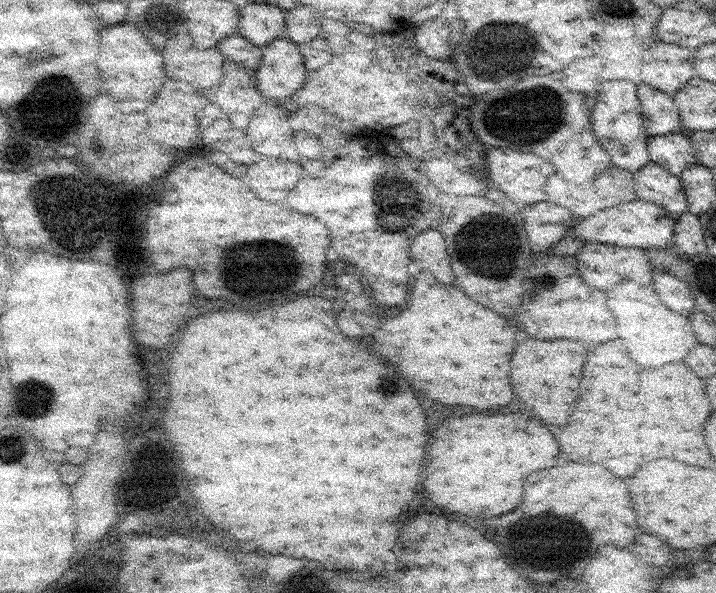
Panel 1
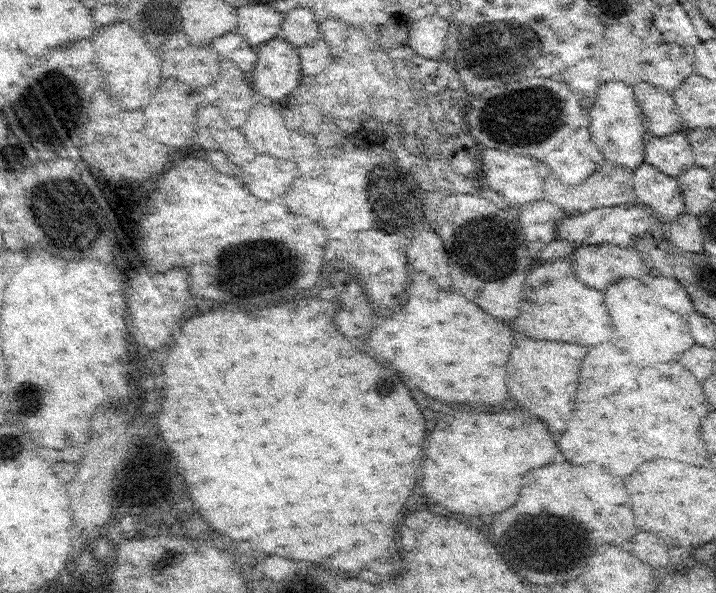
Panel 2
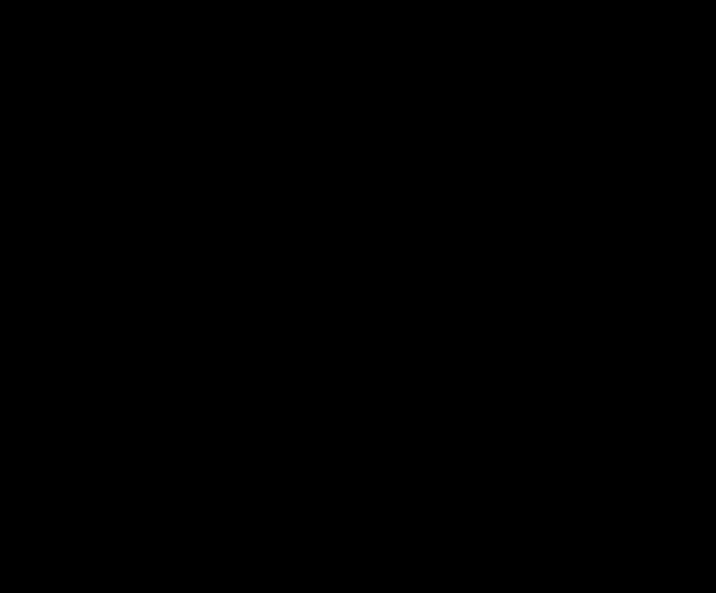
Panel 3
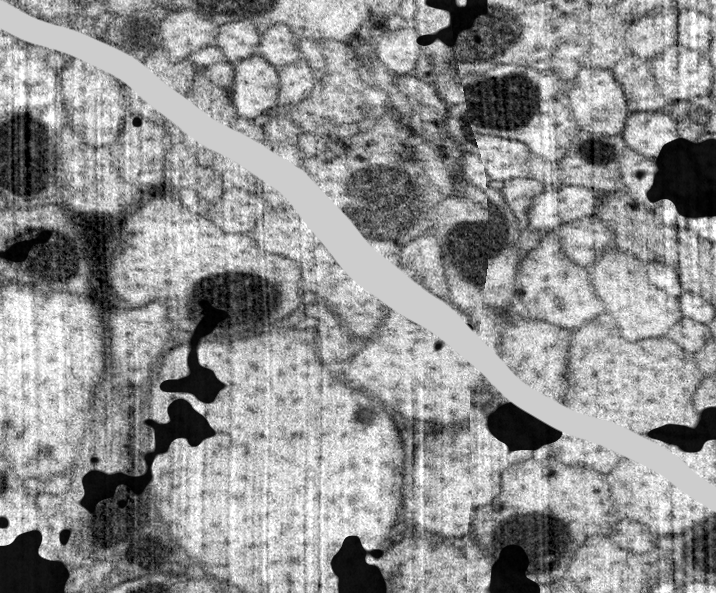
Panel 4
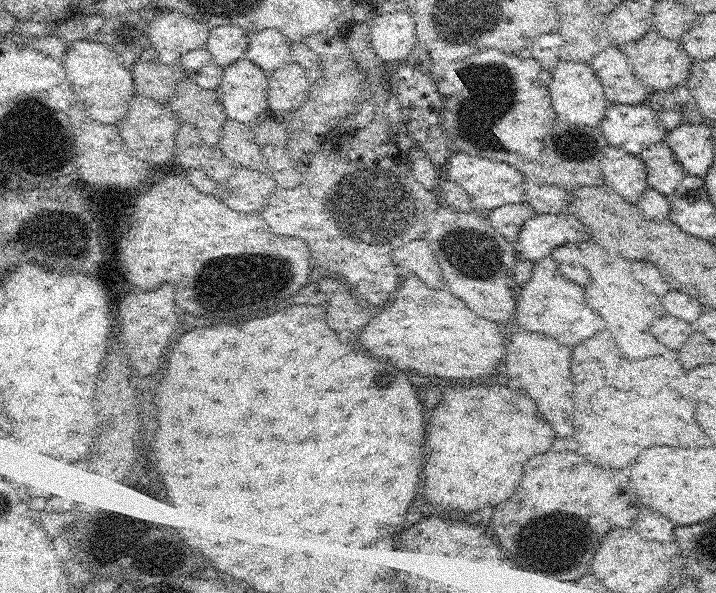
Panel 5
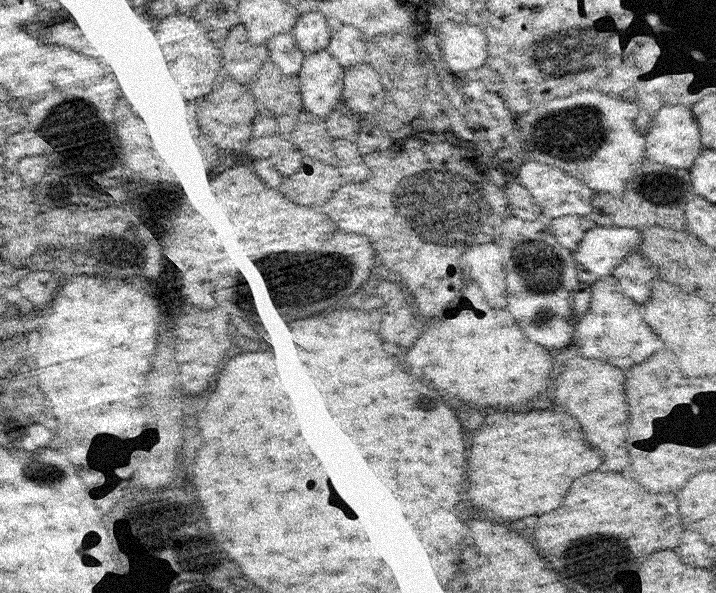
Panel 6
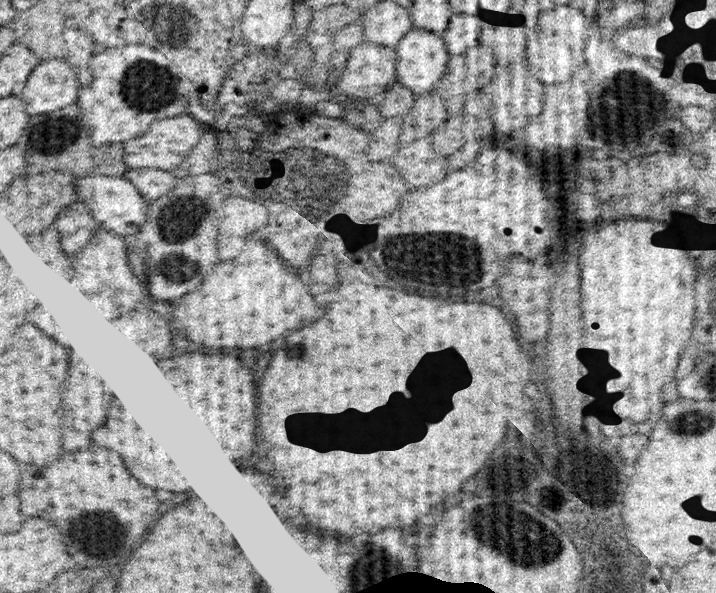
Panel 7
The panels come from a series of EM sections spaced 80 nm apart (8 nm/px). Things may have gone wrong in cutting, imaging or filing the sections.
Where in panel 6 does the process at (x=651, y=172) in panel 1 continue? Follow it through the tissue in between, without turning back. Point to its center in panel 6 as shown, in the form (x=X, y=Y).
(x=709, y=222)

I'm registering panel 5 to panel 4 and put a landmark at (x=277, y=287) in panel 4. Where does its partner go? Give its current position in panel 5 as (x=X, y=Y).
(x=291, y=266)

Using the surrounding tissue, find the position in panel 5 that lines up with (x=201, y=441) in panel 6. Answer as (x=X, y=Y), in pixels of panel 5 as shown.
(x=156, y=423)

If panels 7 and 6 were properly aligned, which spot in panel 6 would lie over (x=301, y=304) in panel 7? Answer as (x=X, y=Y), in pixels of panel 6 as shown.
(x=418, y=356)

